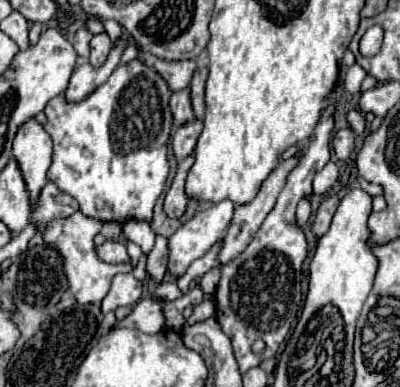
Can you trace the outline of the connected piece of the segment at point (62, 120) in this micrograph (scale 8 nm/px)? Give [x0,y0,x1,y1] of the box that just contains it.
[44,60,170,222]

